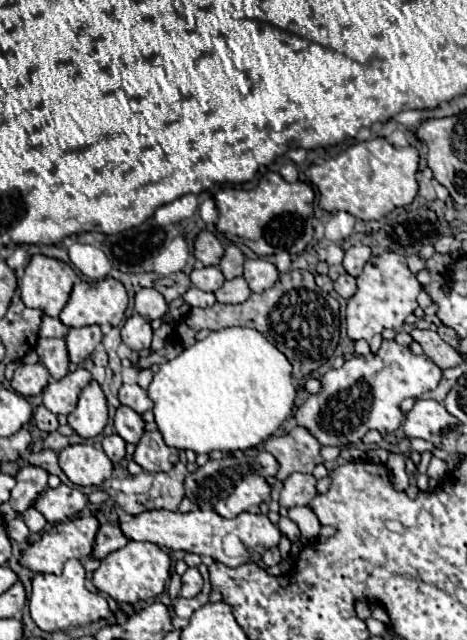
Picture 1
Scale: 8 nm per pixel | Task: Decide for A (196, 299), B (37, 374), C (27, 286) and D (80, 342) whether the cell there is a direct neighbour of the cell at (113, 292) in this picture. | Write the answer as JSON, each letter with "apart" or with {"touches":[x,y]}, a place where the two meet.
{"A":"apart","B":"apart","C":{"touches":[68,298]},"D":{"touches":[83,326]}}

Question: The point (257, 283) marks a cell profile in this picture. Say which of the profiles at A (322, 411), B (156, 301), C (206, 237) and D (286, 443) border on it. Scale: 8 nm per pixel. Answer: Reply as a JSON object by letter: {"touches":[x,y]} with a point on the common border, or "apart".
{"A":"apart","B":"apart","C":"apart","D":"apart"}

